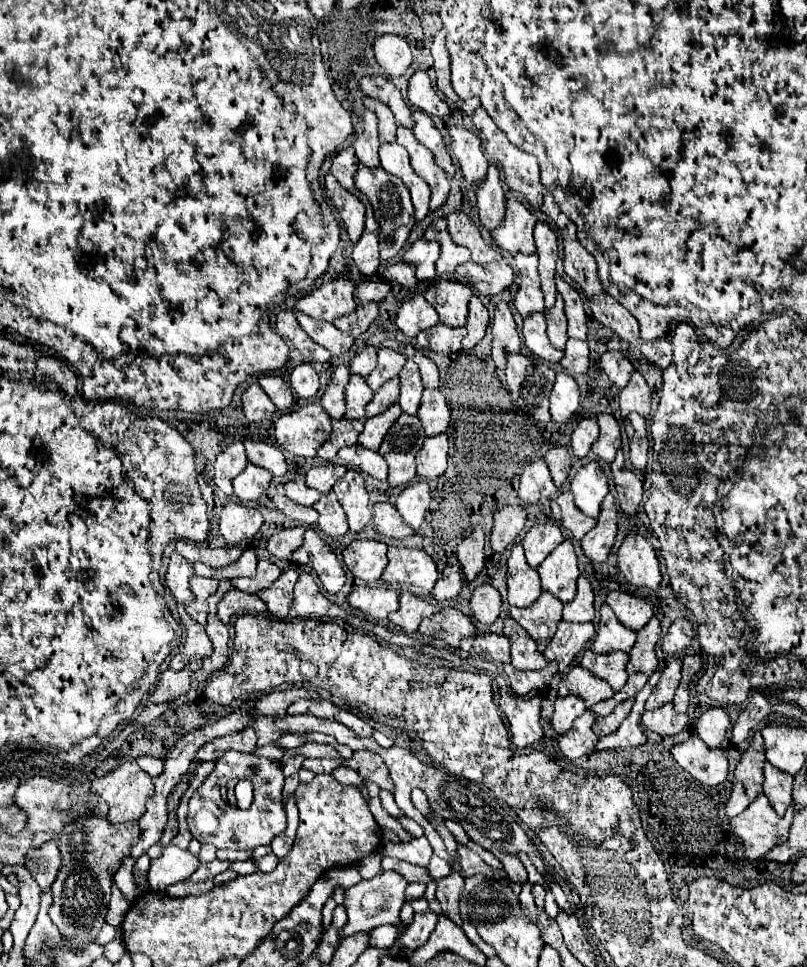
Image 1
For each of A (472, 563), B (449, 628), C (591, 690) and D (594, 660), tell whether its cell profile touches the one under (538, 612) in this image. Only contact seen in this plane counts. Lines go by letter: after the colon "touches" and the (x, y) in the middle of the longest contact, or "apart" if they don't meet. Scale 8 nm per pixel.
A: apart
B: apart
C: apart
D: apart

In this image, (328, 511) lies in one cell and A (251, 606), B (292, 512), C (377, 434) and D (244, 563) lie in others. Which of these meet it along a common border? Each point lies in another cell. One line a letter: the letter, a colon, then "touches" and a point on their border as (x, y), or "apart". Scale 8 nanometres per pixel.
A: apart
B: touches (317, 514)
C: apart
D: apart

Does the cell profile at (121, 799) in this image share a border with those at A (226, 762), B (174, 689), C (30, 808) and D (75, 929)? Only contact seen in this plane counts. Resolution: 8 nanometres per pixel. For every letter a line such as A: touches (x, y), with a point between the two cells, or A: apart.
A: apart
B: apart
C: touches (100, 797)
D: touches (119, 822)

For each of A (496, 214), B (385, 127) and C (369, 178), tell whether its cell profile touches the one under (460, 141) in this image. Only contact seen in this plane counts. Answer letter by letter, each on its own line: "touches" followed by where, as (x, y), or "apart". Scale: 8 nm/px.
A: touches (483, 176)
B: apart
C: apart

